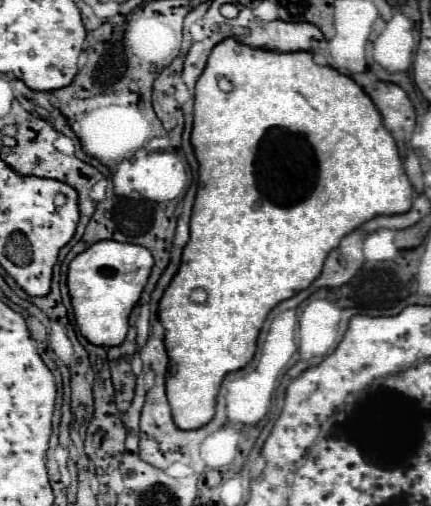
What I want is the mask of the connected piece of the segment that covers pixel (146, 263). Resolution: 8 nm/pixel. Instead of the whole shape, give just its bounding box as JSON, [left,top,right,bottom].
[68,241,154,347]

